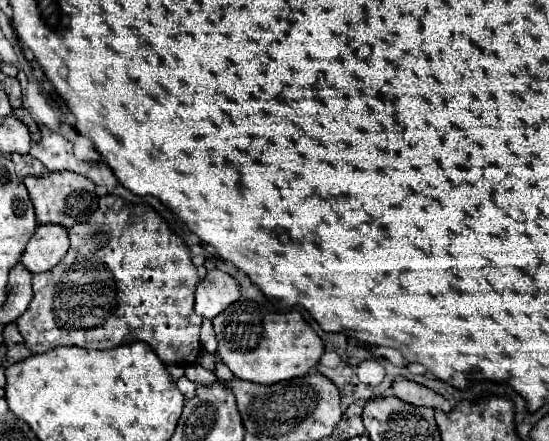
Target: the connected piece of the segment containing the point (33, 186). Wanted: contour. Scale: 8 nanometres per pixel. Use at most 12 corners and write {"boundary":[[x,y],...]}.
{"boundary":[[72,171],[26,177],[38,223],[66,229],[96,211],[96,185]]}

